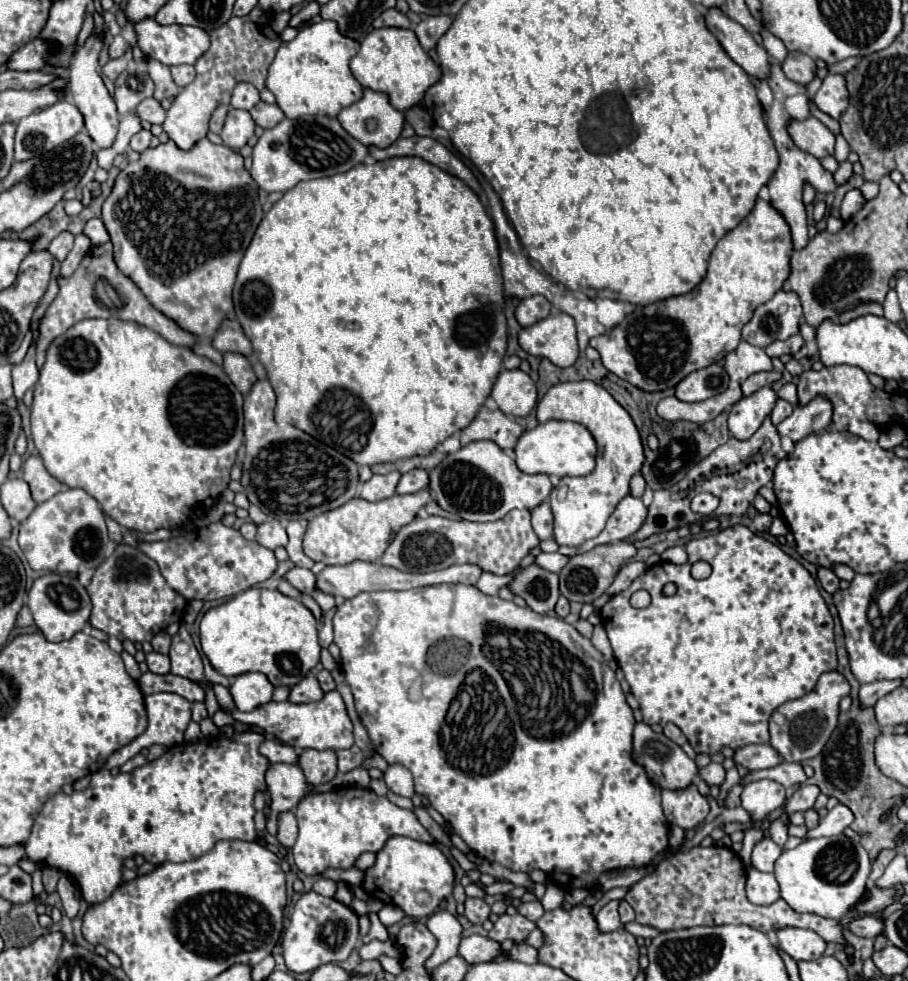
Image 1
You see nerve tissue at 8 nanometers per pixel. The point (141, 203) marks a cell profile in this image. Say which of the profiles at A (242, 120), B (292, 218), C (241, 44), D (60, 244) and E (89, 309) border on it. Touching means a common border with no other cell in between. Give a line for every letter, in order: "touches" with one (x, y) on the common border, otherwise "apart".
A: touches (228, 146)
B: touches (238, 268)
C: touches (181, 148)
D: apart
E: touches (147, 298)

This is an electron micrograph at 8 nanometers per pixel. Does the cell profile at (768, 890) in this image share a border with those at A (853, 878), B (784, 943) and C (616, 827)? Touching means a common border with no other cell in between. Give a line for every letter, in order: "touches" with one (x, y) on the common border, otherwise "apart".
A: touches (778, 883)
B: apart
C: apart

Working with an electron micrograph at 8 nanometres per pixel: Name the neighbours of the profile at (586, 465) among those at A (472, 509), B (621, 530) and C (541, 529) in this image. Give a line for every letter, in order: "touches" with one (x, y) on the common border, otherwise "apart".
A: touches (526, 472)
B: apart
C: apart

